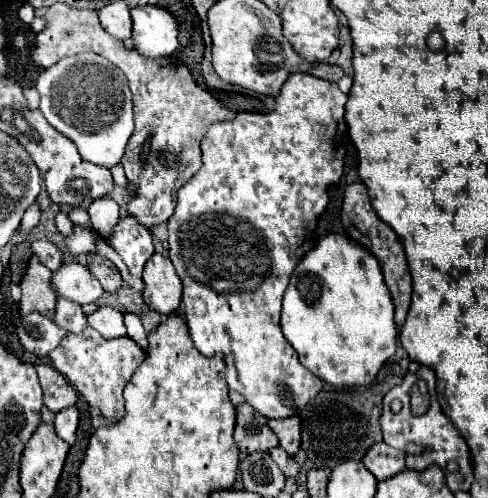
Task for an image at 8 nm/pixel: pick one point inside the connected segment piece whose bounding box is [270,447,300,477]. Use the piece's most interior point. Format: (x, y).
(285, 462)

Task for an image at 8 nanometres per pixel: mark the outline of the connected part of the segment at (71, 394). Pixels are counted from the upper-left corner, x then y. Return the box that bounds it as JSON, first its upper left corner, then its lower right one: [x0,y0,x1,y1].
[36,365,76,413]

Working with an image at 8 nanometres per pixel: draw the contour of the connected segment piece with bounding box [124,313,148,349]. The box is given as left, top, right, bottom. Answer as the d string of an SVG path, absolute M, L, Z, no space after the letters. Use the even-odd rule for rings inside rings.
M134 313L124 314L124 324L128 329L128 337L134 339L142 349L148 349L148 341L146 341L146 331L142 327L142 321Z

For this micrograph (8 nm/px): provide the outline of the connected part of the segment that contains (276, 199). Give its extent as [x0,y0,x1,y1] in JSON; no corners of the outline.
[168,73,346,419]

